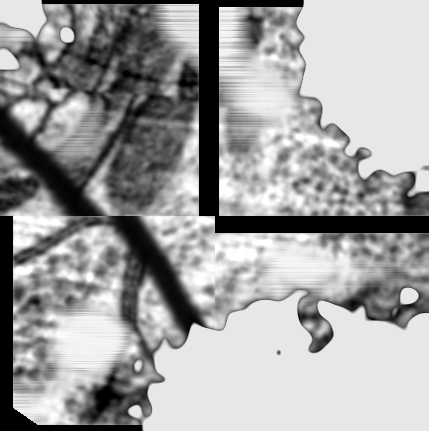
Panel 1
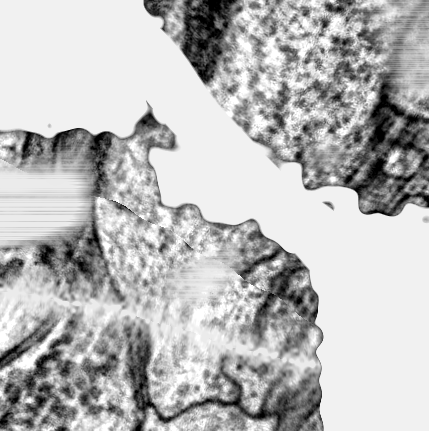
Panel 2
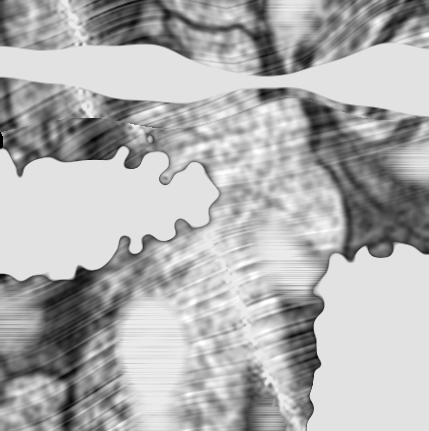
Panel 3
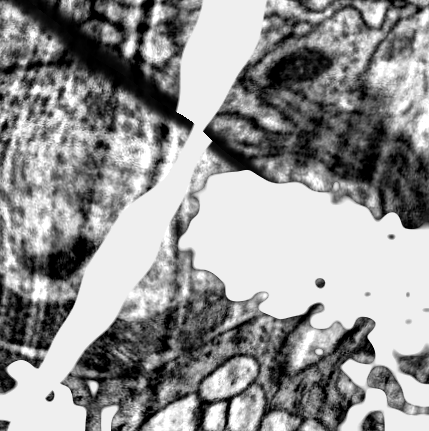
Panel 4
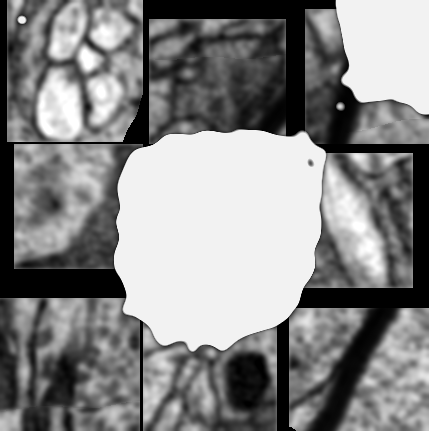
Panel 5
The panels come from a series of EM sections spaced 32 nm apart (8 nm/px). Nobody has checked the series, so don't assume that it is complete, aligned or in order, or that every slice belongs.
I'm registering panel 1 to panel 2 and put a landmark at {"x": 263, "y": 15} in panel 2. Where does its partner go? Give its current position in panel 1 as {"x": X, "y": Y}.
{"x": 277, "y": 60}

